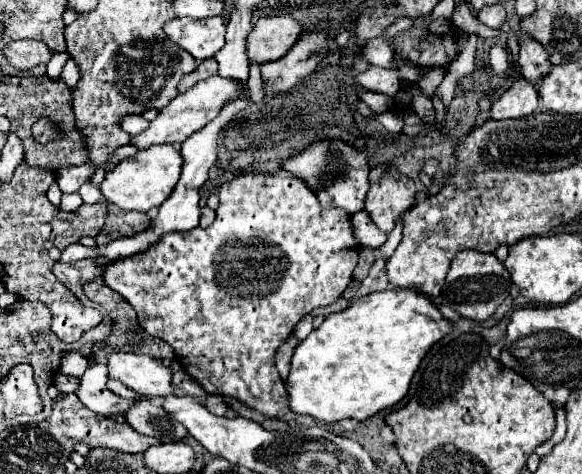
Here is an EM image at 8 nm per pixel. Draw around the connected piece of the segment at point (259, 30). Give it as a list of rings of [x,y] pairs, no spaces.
[[[291,17],[259,19],[247,37],[247,57],[251,63],[281,59],[297,41],[303,25]]]

